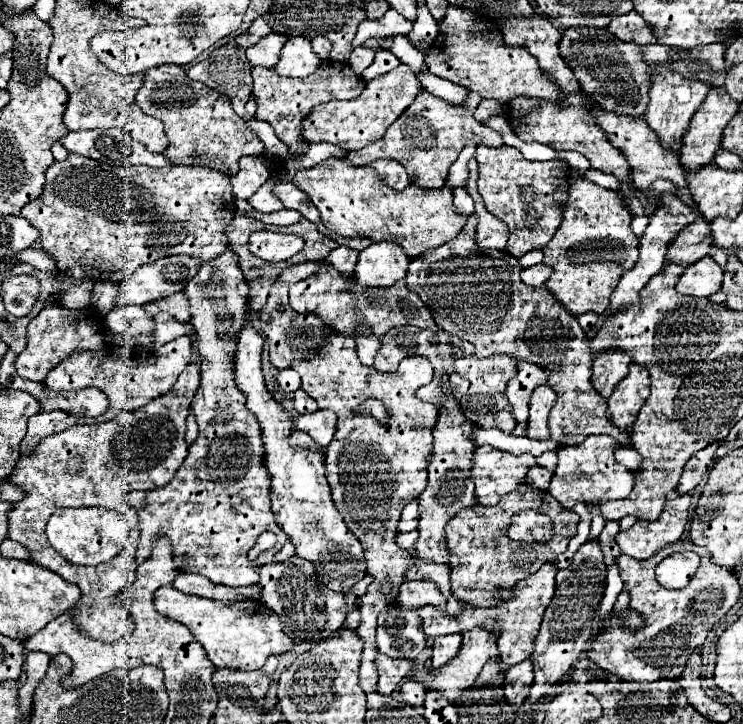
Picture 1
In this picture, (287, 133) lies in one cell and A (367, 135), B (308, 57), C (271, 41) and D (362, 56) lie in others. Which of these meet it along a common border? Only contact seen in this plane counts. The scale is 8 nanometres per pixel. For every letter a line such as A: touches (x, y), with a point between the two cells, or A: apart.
A: touches (326, 102)
B: touches (296, 77)
C: touches (263, 66)
D: touches (352, 70)

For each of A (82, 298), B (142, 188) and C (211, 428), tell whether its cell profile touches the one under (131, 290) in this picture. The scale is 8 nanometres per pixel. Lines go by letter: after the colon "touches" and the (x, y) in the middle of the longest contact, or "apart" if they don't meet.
A: apart
B: touches (160, 258)
C: touches (193, 276)

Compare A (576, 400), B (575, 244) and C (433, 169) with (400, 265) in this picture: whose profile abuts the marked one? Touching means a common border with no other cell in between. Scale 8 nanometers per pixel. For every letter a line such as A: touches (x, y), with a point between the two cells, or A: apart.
A: touches (407, 270)
B: apart
C: apart

